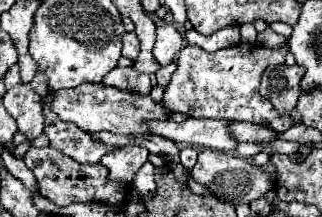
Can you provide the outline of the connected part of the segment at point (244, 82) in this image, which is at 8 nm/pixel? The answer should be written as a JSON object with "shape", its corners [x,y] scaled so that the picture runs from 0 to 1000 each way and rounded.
{"shape":[[[739,203],[677,240],[634,240],[615,212],[578,212],[559,230],[553,323],[534,341],[528,387],[509,415],[509,470],[540,516],[584,525],[590,544],[696,544],[739,562],[783,562],[832,581],[851,608],[882,608],[913,581],[901,525],[870,525],[839,461],[814,452],[801,406],[814,341],[832,304],[882,295],[894,221],[839,230],[801,203]]]}

